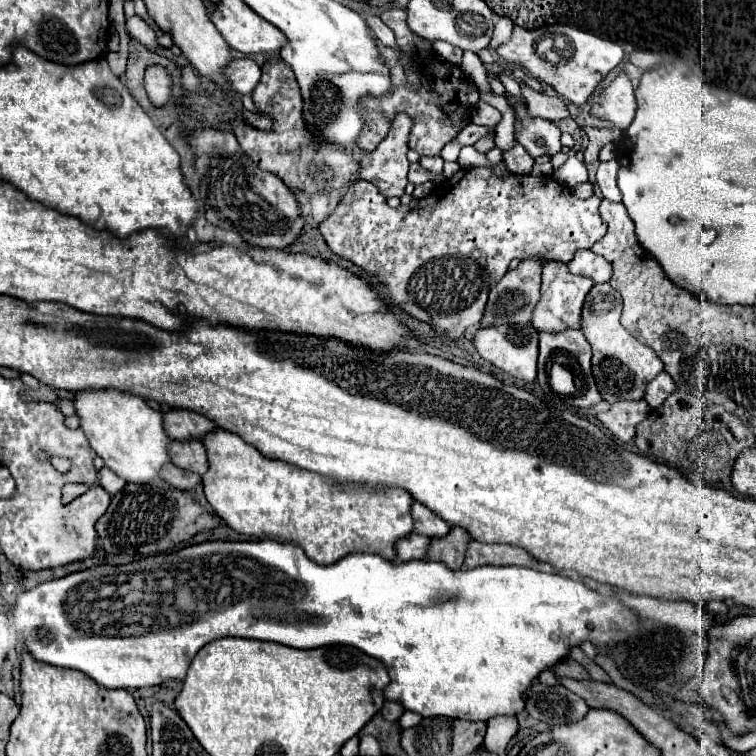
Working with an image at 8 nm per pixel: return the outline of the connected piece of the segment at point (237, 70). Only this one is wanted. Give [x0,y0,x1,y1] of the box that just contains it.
[228,59,262,95]

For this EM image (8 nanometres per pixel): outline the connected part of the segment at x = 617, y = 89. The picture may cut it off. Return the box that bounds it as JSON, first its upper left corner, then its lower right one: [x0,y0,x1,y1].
[592,73,636,129]

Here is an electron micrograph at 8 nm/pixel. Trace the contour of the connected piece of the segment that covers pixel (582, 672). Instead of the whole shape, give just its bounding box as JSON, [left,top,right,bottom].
[552,657,588,681]

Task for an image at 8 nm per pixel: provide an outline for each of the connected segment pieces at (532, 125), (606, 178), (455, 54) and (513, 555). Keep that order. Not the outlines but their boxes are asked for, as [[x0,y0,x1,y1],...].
[[510,97,562,157],[596,159,622,202],[432,41,462,65],[466,541,536,567]]

